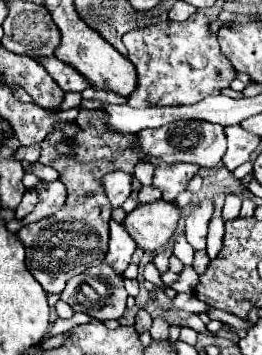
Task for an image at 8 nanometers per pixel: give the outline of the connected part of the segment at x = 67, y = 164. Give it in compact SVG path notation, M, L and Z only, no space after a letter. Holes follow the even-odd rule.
M80 110L78 124L82 126L82 132L76 138L64 138L62 132L52 130L42 142L40 162L60 172L60 180L68 188L68 200L64 208L58 210L54 216L34 222L32 226L24 226L18 232L18 238L26 248L28 270L48 294L60 294L72 276L84 272L92 262L104 260L106 246L108 246L108 222L110 222L112 206L104 194L104 186L100 184L100 178L114 170L132 174L134 164L140 162L138 154L132 150L134 136L122 136L118 132L110 132L104 126L104 122L106 118L102 112ZM58 140L74 142L72 158L60 156L54 150L54 144Z

